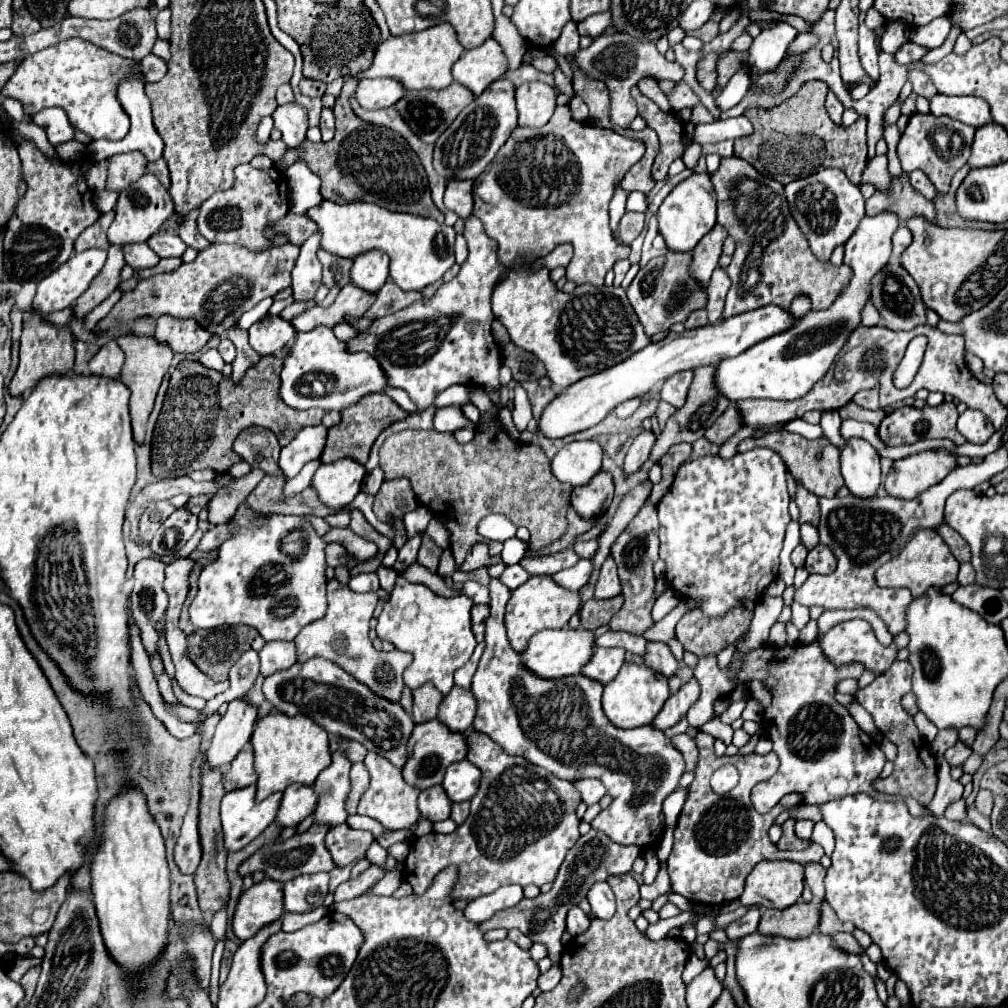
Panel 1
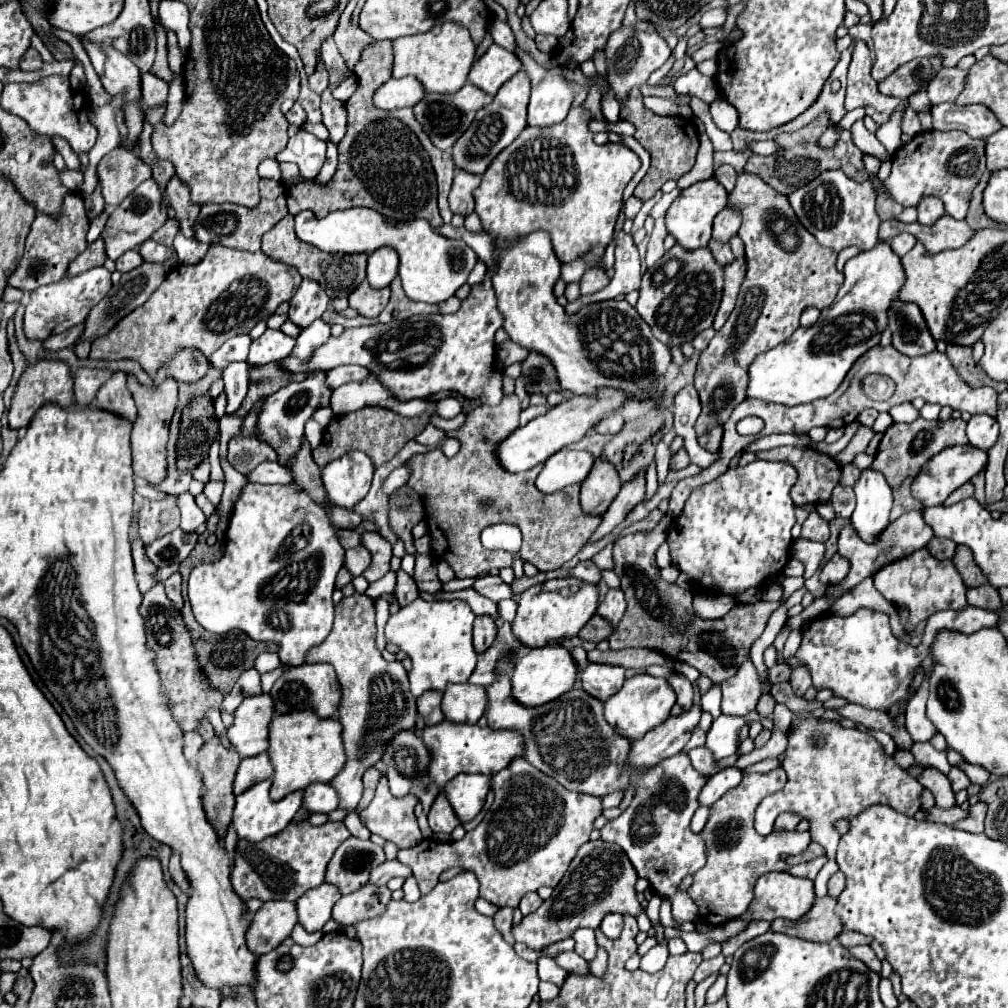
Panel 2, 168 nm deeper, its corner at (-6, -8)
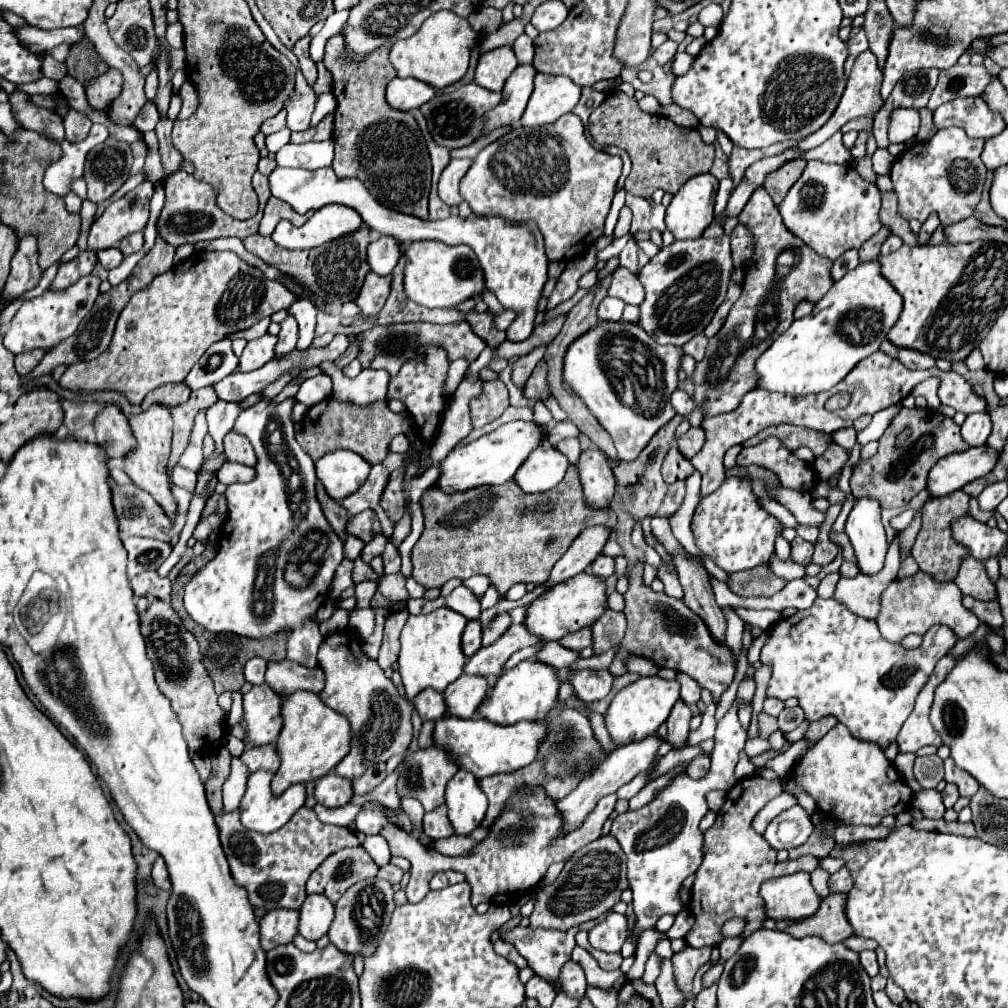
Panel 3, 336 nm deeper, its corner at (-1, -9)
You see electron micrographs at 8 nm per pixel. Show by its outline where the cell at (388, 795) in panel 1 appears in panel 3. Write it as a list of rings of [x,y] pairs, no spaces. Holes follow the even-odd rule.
[[[376,802],[364,804],[362,812],[356,818],[356,830],[362,834],[378,834],[380,828],[384,828],[386,824],[392,824],[392,822],[382,814],[382,806]]]

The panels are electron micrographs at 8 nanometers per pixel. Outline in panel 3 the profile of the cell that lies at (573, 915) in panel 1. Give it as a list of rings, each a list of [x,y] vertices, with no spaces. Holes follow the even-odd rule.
[[[580,946],[574,948],[572,952],[572,960],[578,962],[582,968],[584,968],[584,974],[586,974],[586,984],[588,986],[594,986],[594,988],[602,988],[602,990],[610,990],[612,984],[625,976],[624,973],[620,972],[620,969],[614,971],[602,970],[598,966],[598,962]]]

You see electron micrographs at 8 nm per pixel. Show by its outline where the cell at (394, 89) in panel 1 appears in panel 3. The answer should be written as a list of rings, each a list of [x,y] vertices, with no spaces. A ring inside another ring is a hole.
[[[394,78],[386,88],[386,100],[392,108],[414,110],[428,102],[436,90],[422,80],[414,78]]]

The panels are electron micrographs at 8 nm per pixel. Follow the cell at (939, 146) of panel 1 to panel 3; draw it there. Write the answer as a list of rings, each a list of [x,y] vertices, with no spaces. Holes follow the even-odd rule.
[[[944,128],[930,142],[918,142],[896,158],[890,178],[898,194],[898,210],[906,220],[920,220],[936,212],[944,226],[972,216],[986,182],[986,166],[980,160],[984,140],[972,140],[962,128]]]

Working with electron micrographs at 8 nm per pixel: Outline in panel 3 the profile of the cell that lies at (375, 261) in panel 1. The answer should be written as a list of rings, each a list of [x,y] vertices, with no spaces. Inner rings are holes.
[[[378,236],[368,246],[368,264],[372,272],[386,276],[392,272],[392,268],[398,264],[398,258],[402,256],[402,248],[396,238],[390,236]]]

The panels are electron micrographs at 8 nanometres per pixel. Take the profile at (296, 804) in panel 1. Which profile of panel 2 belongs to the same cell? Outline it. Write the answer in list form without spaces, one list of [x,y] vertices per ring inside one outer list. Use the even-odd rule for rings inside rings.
[[[313,783],[303,791],[303,809],[309,813],[331,813],[337,809],[339,797],[329,783]]]

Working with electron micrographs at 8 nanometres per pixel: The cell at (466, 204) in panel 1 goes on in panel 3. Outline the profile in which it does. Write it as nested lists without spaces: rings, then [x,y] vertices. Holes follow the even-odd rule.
[[[462,158],[462,160],[450,160],[448,166],[444,168],[440,182],[438,182],[438,194],[448,206],[458,206],[462,202],[462,196],[458,194],[458,184],[462,176],[468,172],[472,160]]]

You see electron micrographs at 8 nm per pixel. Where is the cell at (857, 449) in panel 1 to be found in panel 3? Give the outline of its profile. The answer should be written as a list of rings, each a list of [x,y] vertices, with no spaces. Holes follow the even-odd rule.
[[[860,498],[848,516],[846,534],[854,546],[860,574],[878,574],[888,550],[886,532],[880,522],[880,504],[870,498]]]

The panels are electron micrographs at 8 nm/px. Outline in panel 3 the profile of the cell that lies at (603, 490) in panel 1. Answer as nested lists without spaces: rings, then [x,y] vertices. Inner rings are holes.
[[[584,450],[578,460],[578,474],[584,486],[584,498],[592,508],[606,508],[614,496],[612,466],[600,450]]]

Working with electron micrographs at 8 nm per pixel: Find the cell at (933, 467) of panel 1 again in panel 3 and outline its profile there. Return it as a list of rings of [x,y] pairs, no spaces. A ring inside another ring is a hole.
[[[990,446],[948,454],[946,458],[938,460],[928,474],[930,496],[946,496],[954,490],[960,490],[964,484],[990,474],[990,470],[996,466],[996,460],[998,450],[990,450]]]

